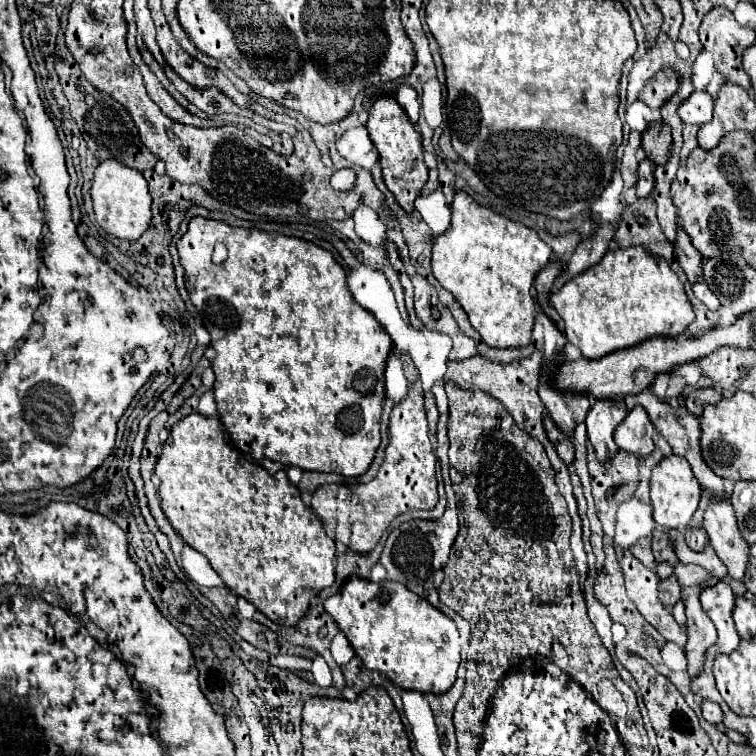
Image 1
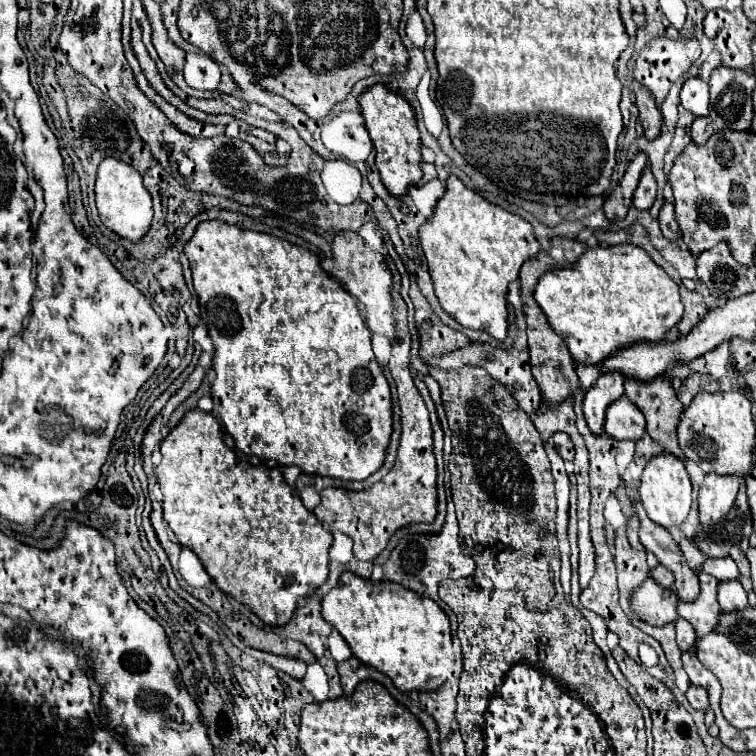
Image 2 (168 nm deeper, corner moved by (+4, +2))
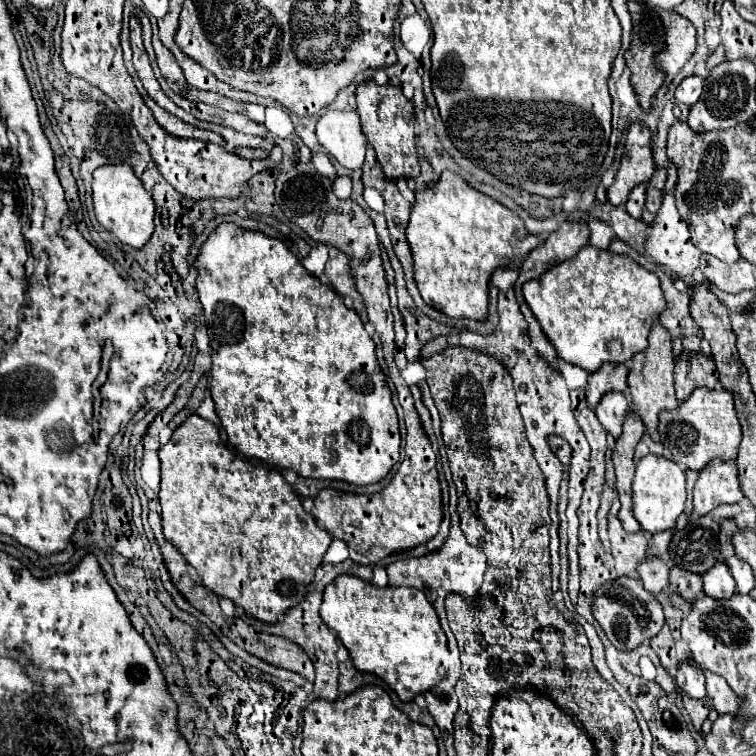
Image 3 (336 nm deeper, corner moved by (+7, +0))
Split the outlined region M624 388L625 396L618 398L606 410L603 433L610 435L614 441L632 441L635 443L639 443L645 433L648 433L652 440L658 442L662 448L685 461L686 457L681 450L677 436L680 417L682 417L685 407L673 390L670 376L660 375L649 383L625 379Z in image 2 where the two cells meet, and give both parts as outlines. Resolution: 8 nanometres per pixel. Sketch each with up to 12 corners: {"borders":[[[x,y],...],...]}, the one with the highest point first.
{"borders":[[[670,376],[625,379],[647,433],[685,461],[677,428],[685,407]],[[622,396],[608,410],[603,433],[639,443],[647,425]]]}

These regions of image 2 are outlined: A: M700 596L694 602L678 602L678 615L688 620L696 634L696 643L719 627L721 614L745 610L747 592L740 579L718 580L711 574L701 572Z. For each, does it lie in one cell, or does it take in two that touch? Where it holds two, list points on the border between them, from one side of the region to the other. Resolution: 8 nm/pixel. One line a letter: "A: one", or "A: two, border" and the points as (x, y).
A: two, border (721, 580), (718, 584), (717, 602), (723, 612)

